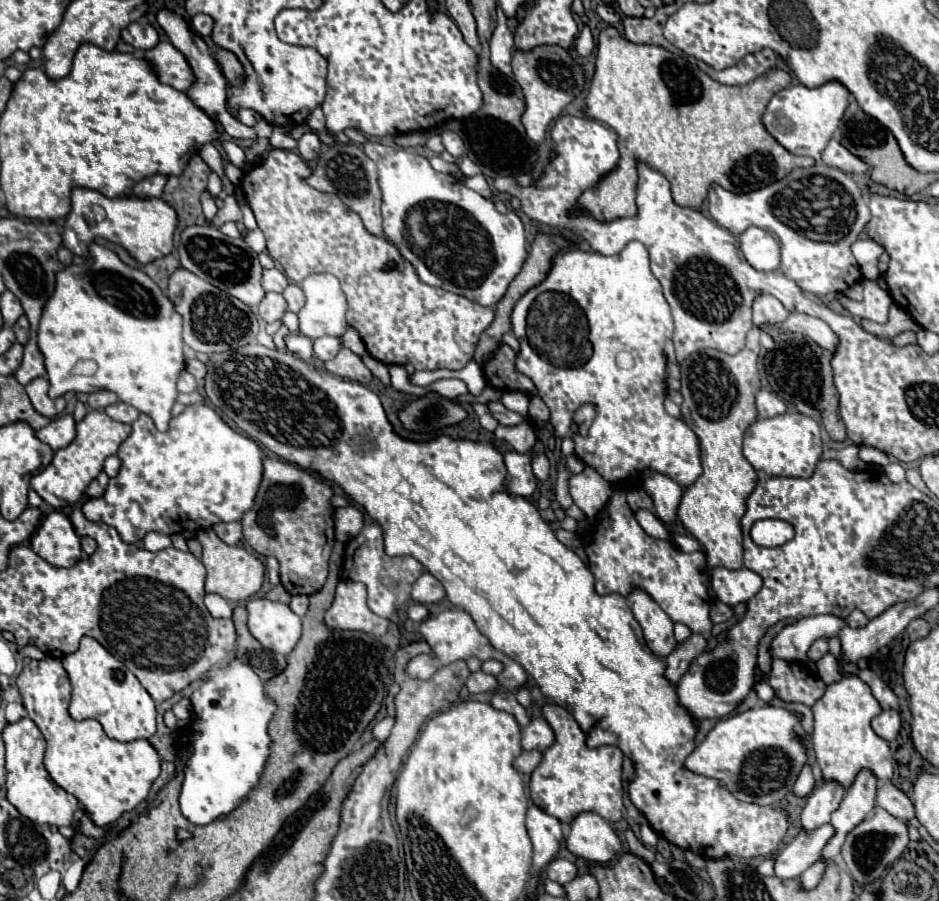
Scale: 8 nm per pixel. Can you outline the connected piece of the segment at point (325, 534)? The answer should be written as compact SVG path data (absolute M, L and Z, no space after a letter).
M264 459L264 479L254 507L244 513L246 543L260 555L272 555L280 563L280 581L290 595L318 593L328 577L328 559L334 545L334 489L314 473L282 459Z

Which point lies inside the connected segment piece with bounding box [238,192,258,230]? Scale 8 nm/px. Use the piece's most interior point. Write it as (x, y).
(249, 221)

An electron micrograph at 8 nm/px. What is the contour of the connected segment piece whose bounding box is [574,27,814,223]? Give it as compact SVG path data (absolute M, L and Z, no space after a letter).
M606 27L600 37L598 37L598 53L596 53L596 73L592 77L592 85L590 85L590 91L588 91L588 97L586 97L586 107L584 107L584 115L590 117L590 119L596 119L596 121L602 121L606 125L610 125L616 133L618 133L618 143L620 143L620 161L618 165L614 167L614 171L610 171L608 175L604 175L592 189L586 189L582 191L582 195L578 197L576 201L576 207L574 207L574 213L580 213L582 209L596 221L600 223L608 223L612 219L618 219L618 217L634 217L636 215L636 183L638 183L638 165L648 165L650 169L662 173L668 181L670 181L670 191L672 191L672 199L676 205L680 207L700 207L708 195L708 189L716 183L716 185L722 185L726 191L732 191L732 193L750 193L750 191L756 191L756 189L762 189L774 181L780 181L784 179L792 169L796 167L812 167L814 165L814 159L810 157L798 157L798 155L790 155L790 151L786 151L782 145L778 145L778 141L766 131L766 127L762 127L762 111L766 109L766 103L772 99L774 93L782 91L784 87L790 85L790 75L782 69L772 69L766 73L766 77L758 77L756 81L748 83L748 85L742 85L742 87L728 87L728 85L722 85L714 79L710 79L704 71L700 71L694 63L686 61L684 57L678 57L662 47L654 47L654 45L636 45L636 43L630 43L626 39L622 39L622 35L614 29L614 27Z

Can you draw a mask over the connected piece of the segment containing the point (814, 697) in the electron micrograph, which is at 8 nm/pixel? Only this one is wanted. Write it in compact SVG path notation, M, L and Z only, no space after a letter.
M774 659L768 683L774 687L778 699L798 701L804 705L814 705L826 691L824 681L812 677L800 665L794 667L782 659Z

